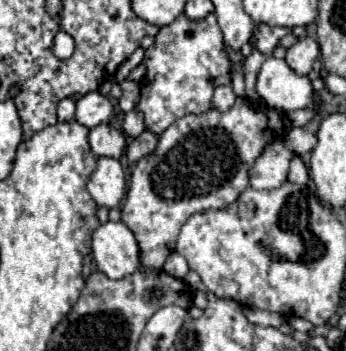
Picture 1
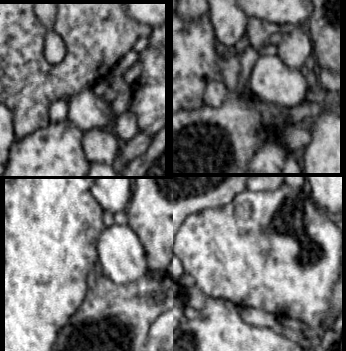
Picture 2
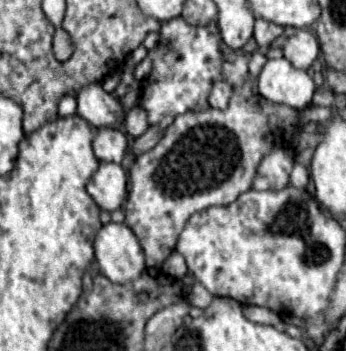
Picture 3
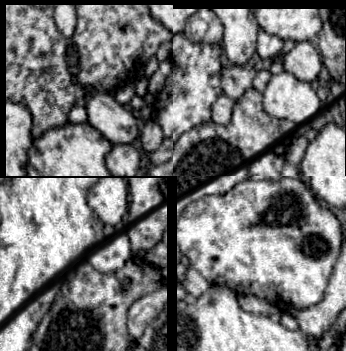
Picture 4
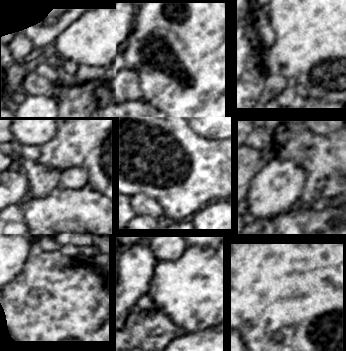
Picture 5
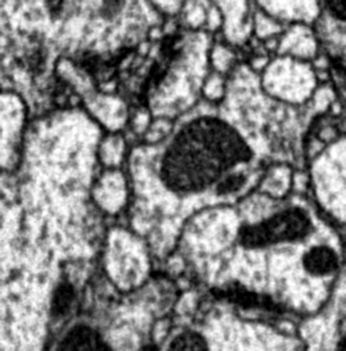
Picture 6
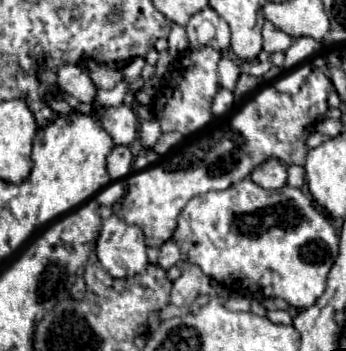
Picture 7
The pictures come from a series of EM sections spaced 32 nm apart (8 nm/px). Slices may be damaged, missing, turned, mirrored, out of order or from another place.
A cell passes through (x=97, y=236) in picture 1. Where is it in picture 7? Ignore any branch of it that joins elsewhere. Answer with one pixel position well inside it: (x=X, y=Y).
(x=121, y=250)

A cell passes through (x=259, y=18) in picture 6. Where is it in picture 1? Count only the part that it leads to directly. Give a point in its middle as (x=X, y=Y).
(x=269, y=38)

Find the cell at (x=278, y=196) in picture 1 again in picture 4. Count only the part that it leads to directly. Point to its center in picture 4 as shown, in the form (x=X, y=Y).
(x=266, y=238)

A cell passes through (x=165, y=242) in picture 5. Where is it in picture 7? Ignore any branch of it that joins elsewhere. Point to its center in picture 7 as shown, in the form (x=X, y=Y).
(x=119, y=163)

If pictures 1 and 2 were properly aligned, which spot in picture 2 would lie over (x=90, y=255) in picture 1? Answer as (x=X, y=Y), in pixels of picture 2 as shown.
(x=95, y=258)

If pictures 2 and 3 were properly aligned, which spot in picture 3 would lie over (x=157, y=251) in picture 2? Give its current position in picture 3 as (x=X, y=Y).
(x=152, y=248)

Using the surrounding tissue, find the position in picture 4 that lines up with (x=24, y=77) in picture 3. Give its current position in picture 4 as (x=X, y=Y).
(x=33, y=86)

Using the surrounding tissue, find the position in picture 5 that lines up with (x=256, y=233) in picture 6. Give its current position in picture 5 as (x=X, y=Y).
(x=181, y=78)

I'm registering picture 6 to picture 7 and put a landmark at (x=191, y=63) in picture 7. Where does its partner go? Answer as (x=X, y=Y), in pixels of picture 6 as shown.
(x=183, y=48)

